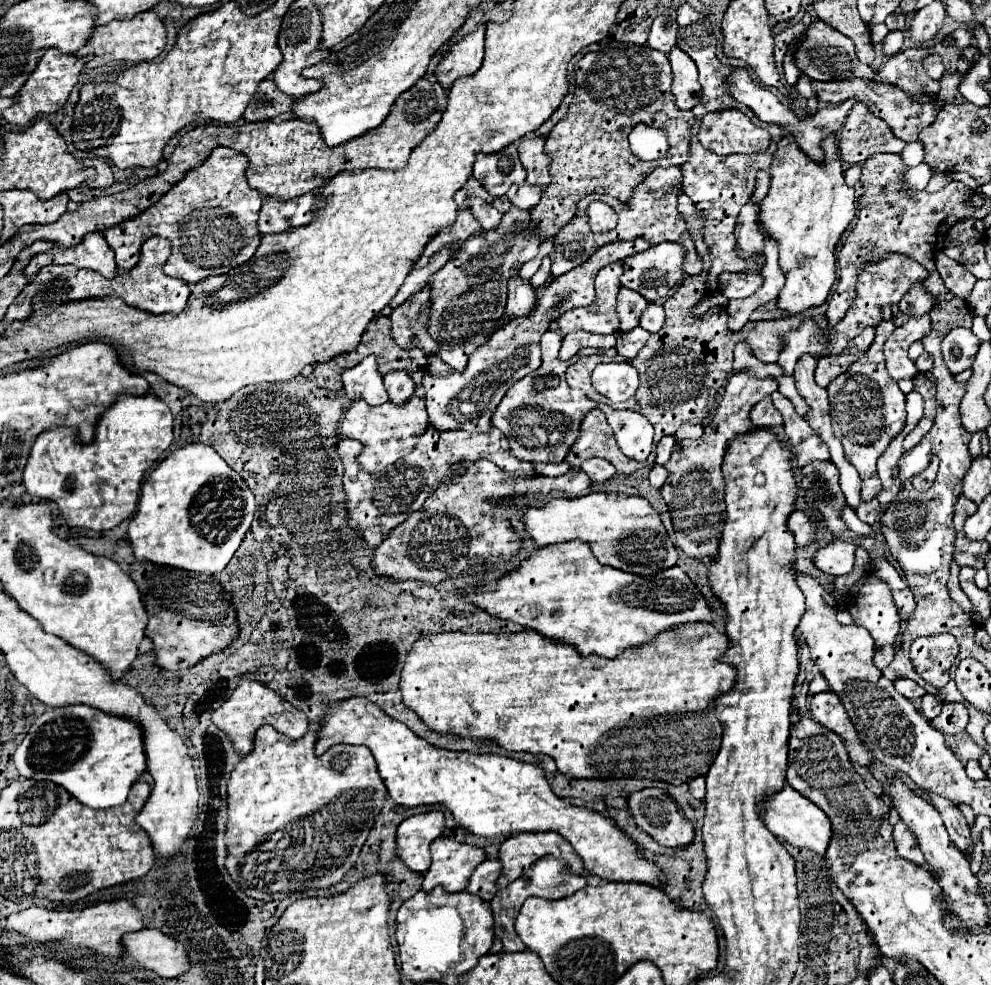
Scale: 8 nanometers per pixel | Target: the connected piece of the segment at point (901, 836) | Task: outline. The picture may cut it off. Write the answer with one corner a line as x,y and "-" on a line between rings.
901,821
893,827
893,839
895,839
897,853
899,853
903,859
913,861
915,865
925,865
923,853
917,849
917,843
913,841
913,835
909,835
909,831
905,829
905,825
903,825

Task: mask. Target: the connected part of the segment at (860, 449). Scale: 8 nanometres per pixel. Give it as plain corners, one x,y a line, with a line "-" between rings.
893,319
881,321
877,325
877,333
869,351
859,361
855,361
841,377
835,377
827,387
833,433
837,439
841,439
847,461
859,471
859,477
863,479
863,501
873,501
881,493
881,481
875,469
877,459
905,425
905,395
897,387
897,381
887,375
883,361
883,343
893,331

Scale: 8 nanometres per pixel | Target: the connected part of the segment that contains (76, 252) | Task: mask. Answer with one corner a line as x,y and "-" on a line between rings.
87,233
81,243
73,245
73,247
53,247
45,253
41,253
39,257
33,257
29,261
29,265
23,269
25,277
35,275
41,267
39,259
49,265
49,263
67,263
67,265
75,265
81,269
91,269
101,273
103,277
113,277
117,271
115,265
115,255
113,249
107,245
105,237
101,237
101,233

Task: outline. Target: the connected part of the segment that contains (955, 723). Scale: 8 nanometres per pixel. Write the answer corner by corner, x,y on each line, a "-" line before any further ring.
943,703
943,711
929,723
943,735
957,735
967,727
969,715
963,703

